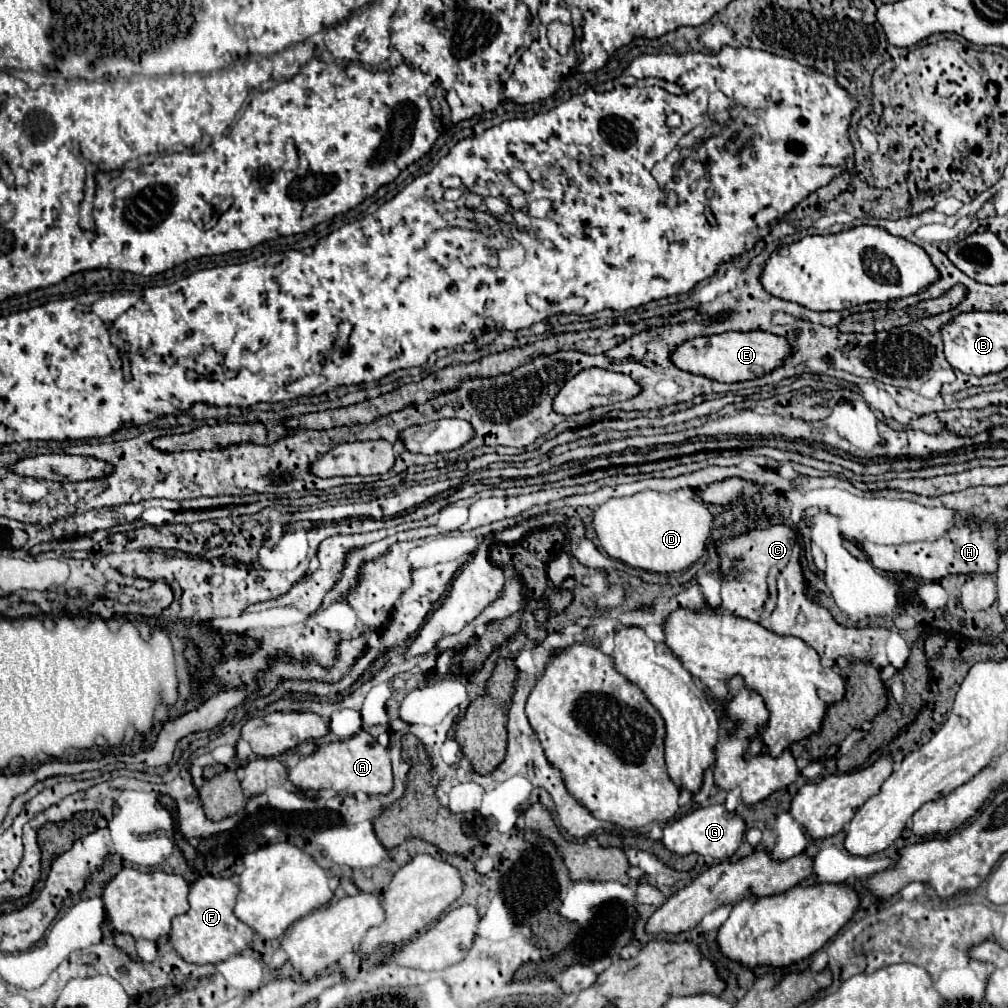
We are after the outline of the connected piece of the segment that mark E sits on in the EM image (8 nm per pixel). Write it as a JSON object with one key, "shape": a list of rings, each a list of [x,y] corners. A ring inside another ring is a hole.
{"shape":[[[732,331],[732,333],[688,339],[672,351],[670,359],[678,369],[716,379],[720,383],[734,383],[770,373],[772,369],[782,365],[782,361],[790,355],[790,351],[792,347],[788,347],[788,341],[780,339],[778,335],[766,331],[748,331],[748,333]]]}

